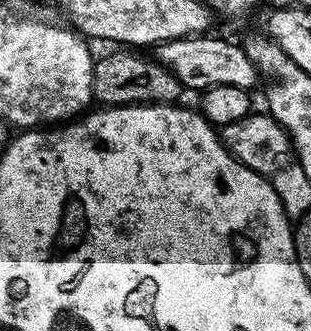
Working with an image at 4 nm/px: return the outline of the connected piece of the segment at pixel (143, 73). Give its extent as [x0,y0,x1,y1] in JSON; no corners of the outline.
[94,48,184,107]

